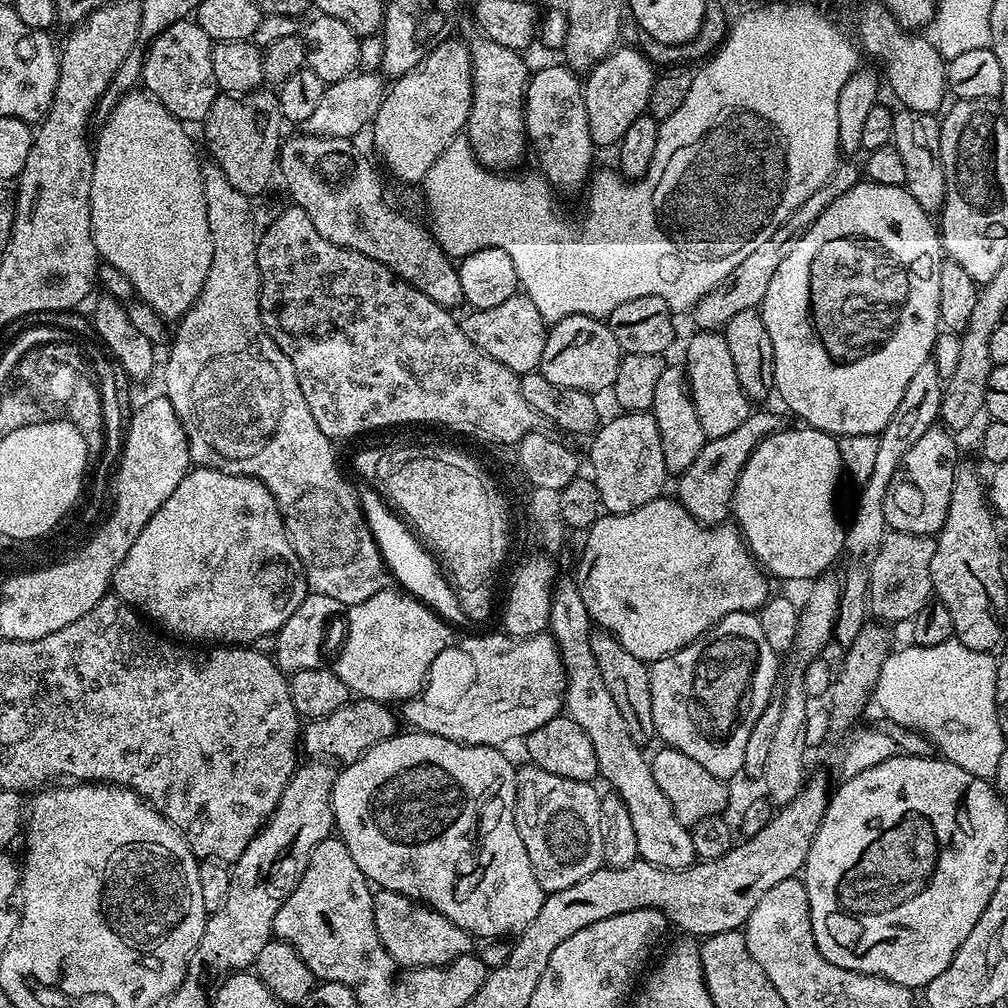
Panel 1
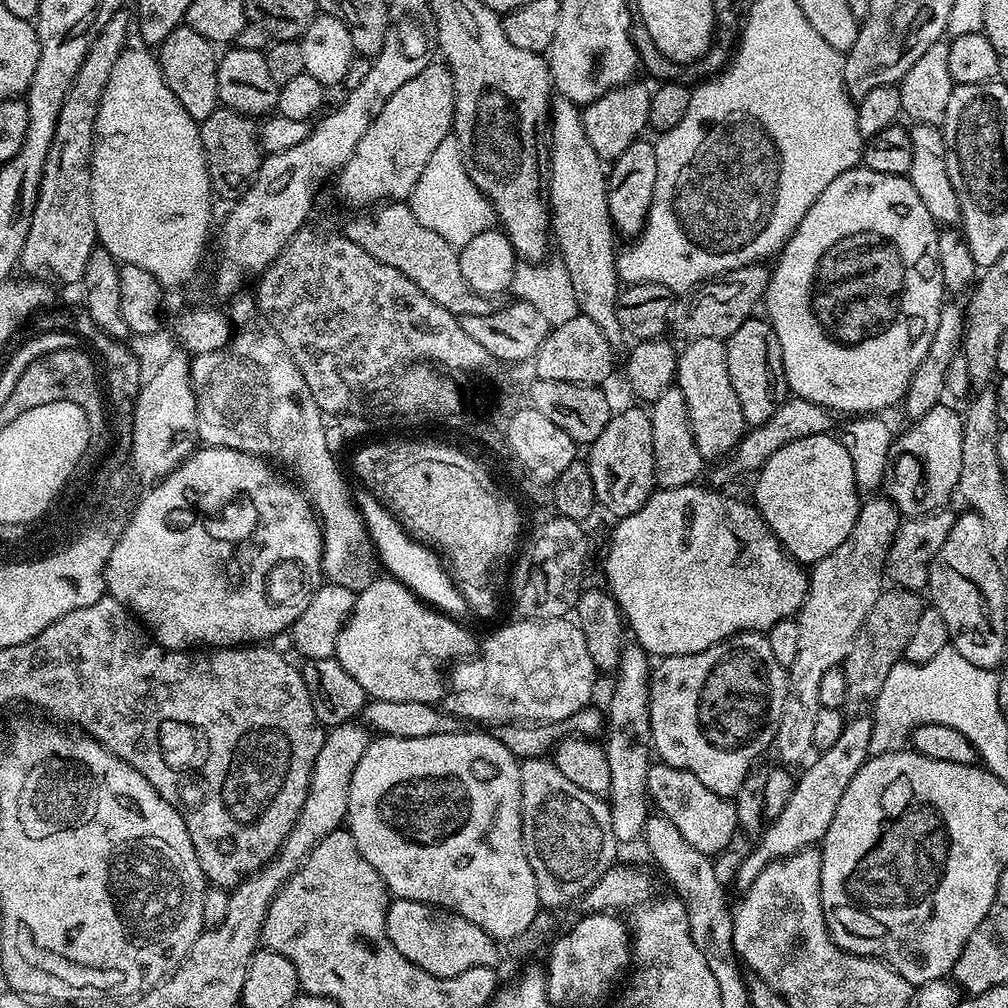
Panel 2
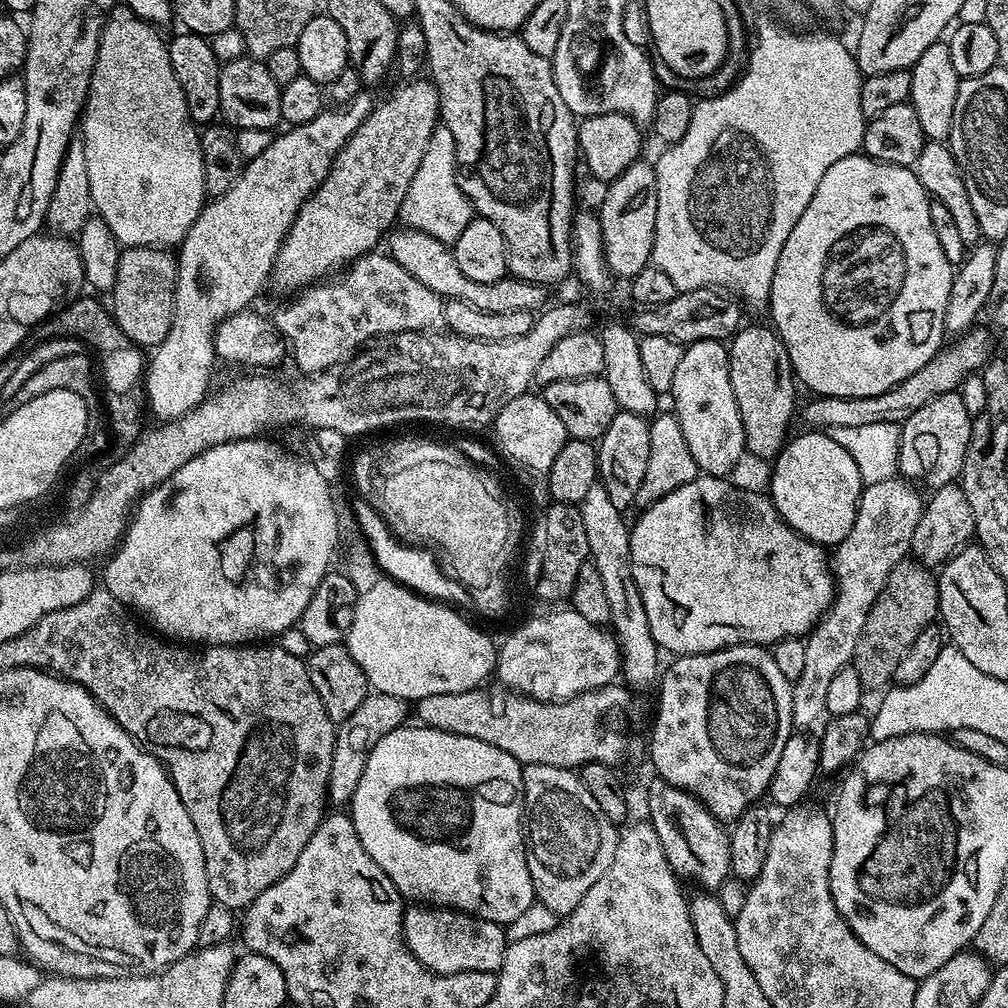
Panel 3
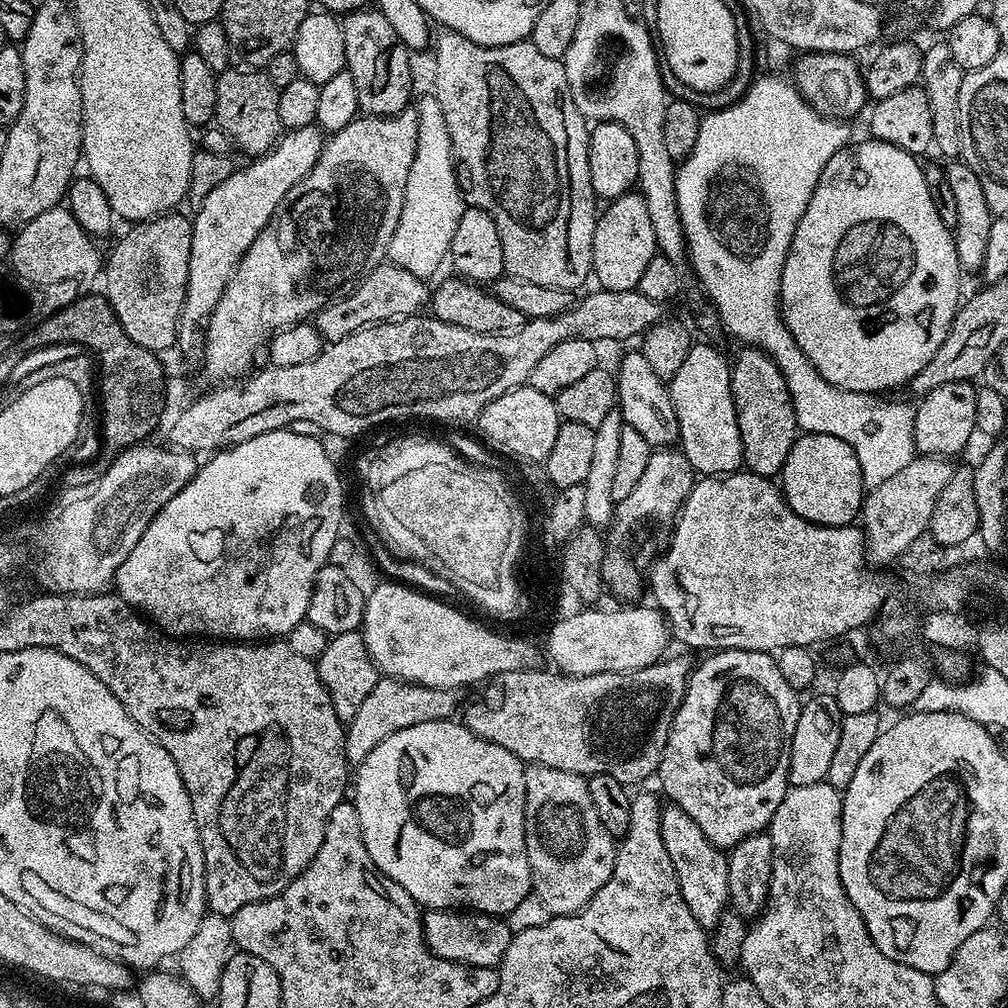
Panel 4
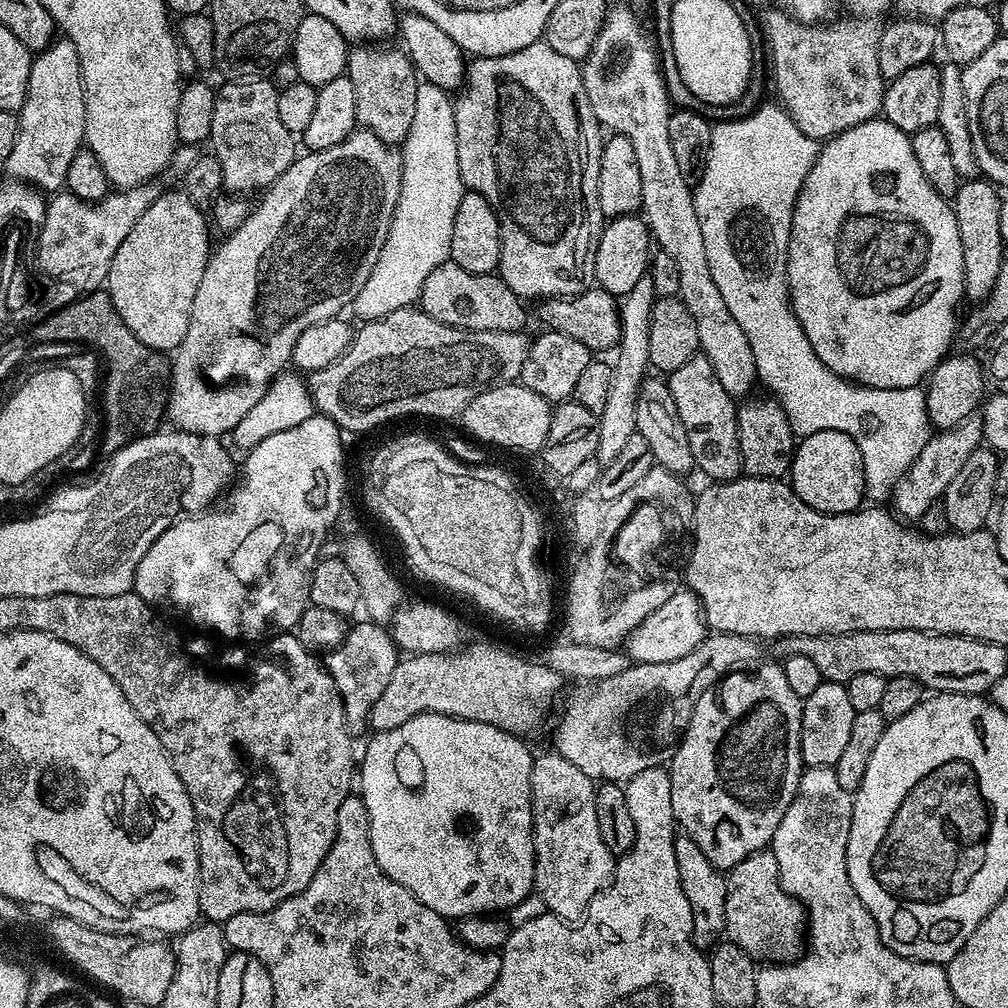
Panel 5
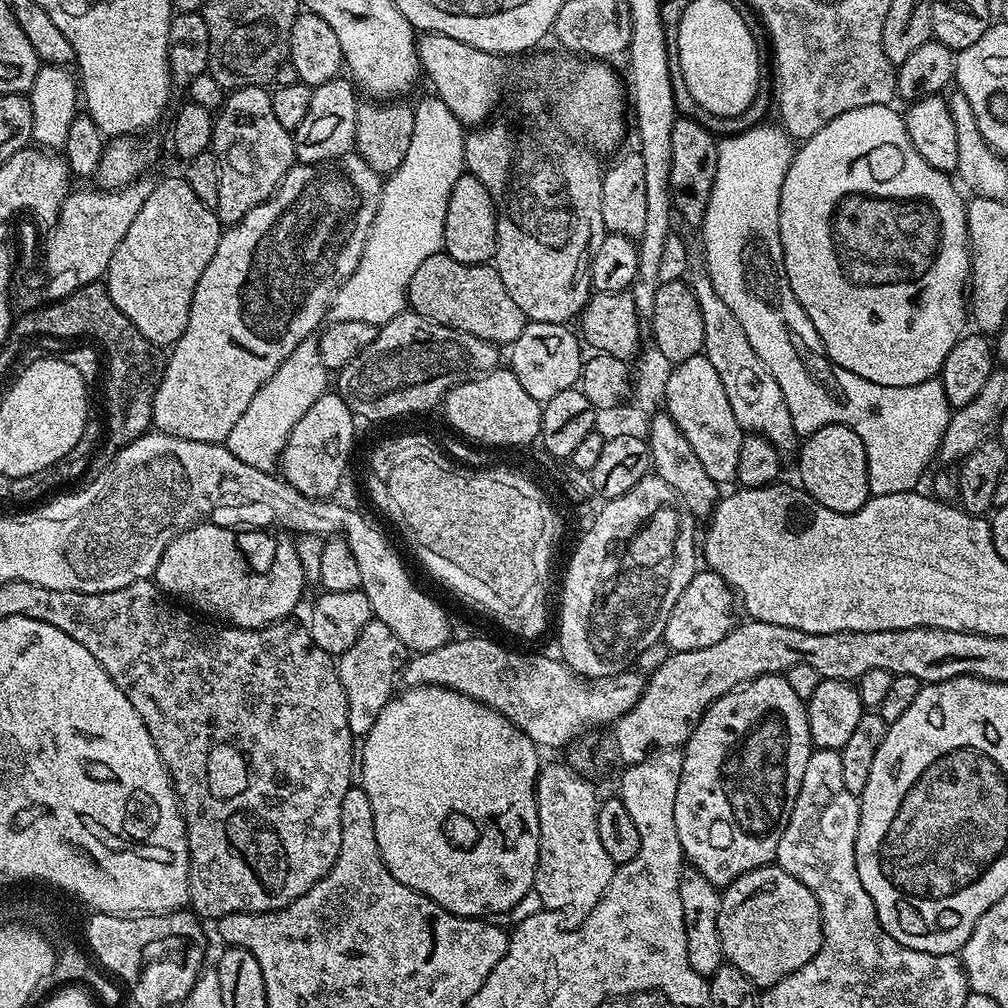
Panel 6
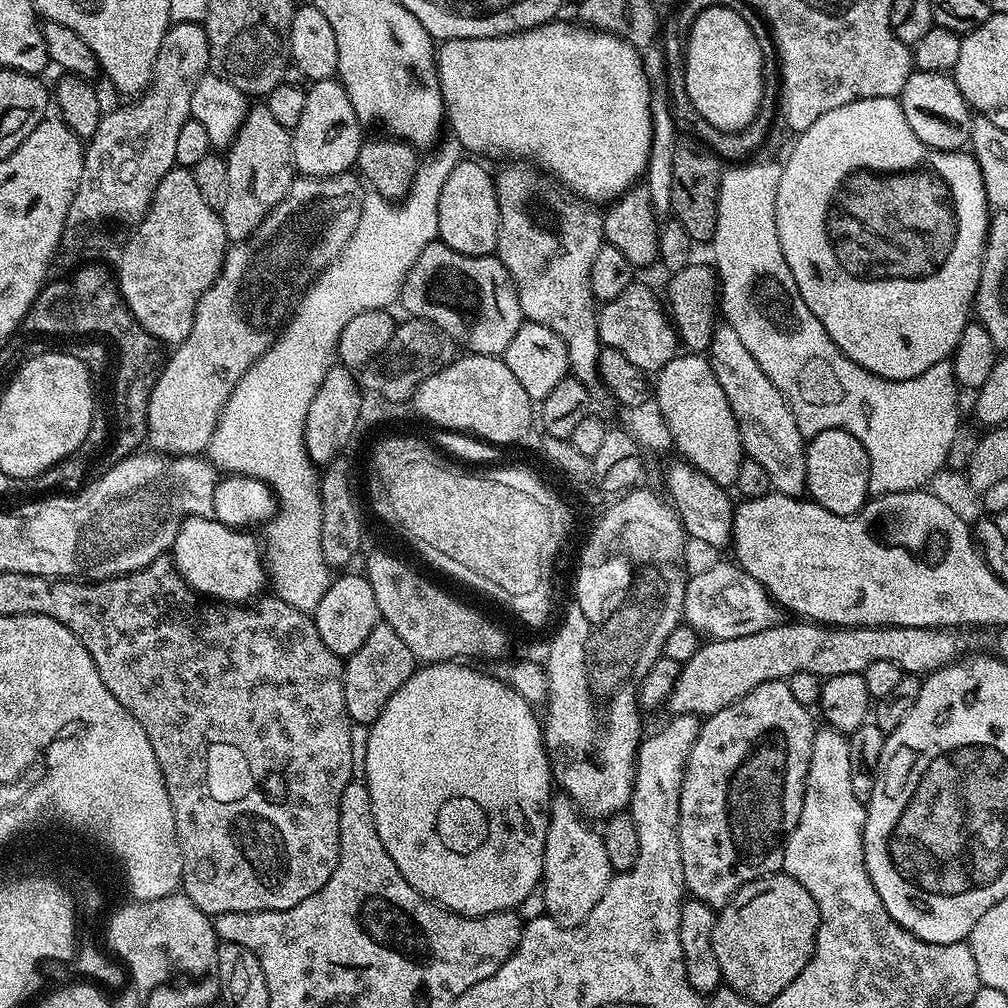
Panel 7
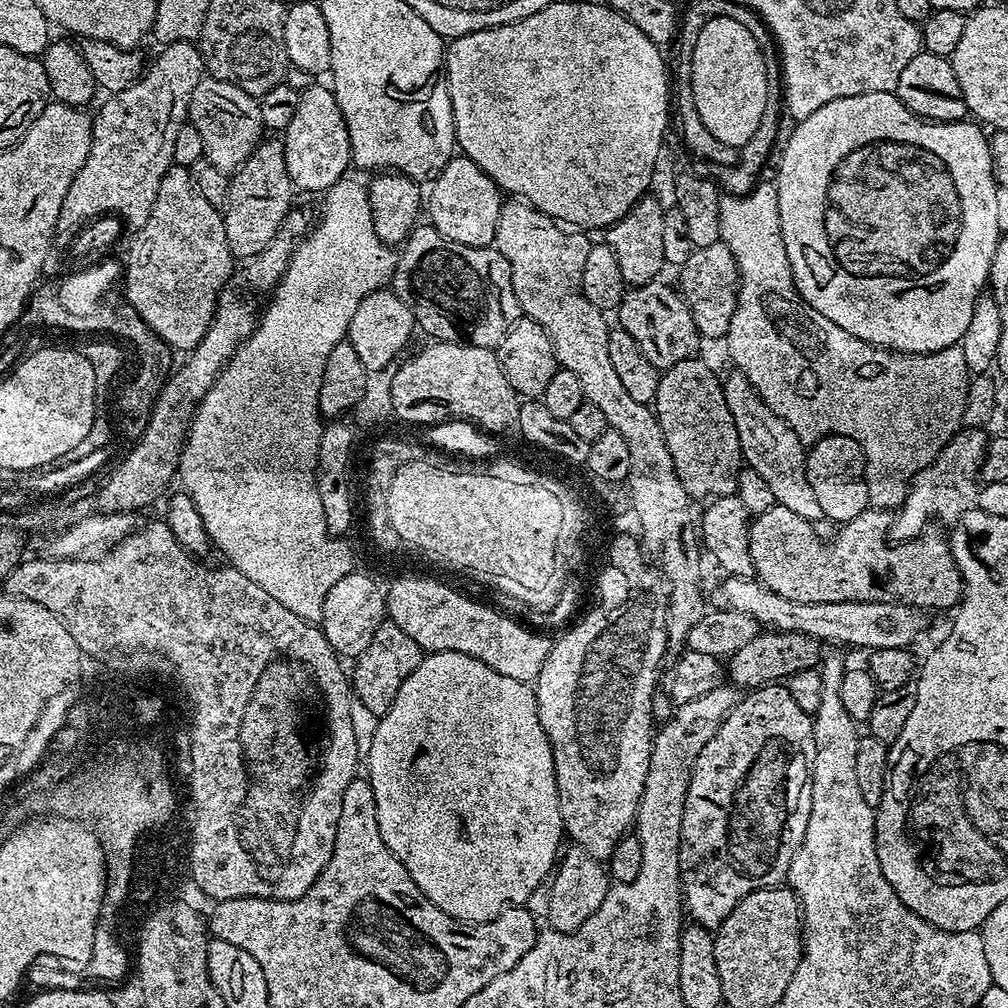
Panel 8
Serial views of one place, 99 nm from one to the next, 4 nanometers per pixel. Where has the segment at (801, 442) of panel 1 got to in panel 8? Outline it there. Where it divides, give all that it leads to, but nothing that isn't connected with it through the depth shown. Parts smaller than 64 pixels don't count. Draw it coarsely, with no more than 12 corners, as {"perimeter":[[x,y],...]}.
{"perimeter":[[824,436],[806,452],[806,478],[830,521],[869,507],[864,451]]}

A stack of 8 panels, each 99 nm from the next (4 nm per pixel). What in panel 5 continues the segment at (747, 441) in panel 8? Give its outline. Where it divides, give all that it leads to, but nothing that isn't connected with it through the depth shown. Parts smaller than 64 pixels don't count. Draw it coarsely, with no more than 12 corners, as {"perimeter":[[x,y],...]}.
{"perimeter":[[607,9],[582,61],[600,125],[630,138],[642,215],[726,394],[754,350],[710,274],[689,177],[670,146],[658,52]]}

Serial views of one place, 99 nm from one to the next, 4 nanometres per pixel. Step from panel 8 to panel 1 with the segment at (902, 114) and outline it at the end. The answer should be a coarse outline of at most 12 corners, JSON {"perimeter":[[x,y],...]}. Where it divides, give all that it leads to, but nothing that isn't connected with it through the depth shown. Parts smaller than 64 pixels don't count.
{"perimeter":[[865,179],[759,306],[774,392],[876,436],[941,327],[940,233]]}

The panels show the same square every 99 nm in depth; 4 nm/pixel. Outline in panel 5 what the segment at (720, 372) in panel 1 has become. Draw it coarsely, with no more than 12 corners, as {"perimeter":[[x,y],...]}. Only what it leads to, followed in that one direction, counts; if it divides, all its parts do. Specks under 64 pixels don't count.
{"perimeter":[[697,354],[666,383],[712,482],[742,472],[738,404]]}

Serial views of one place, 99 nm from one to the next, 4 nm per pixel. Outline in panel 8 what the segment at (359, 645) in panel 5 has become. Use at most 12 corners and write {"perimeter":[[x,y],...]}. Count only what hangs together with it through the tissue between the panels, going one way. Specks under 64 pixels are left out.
{"perimeter":[[385,618],[355,657],[350,688],[378,718],[424,649]]}

